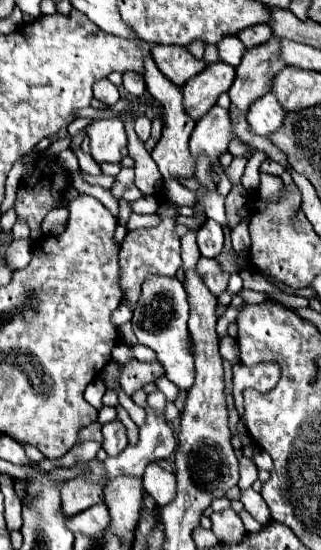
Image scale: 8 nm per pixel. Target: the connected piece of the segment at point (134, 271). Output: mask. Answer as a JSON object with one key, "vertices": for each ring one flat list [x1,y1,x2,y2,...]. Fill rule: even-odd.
{"vertices":[[157,195,156,198,159,201,159,209,157,209,157,215,161,217,161,223,153,229,135,229,135,231,129,231,123,245,121,245,121,253,119,253,119,265,121,265,121,287,125,291,125,297,123,301,127,301,131,307,135,307,137,303,137,297,141,293,141,285,145,281,147,275,151,273,159,273,159,275,169,275,173,277,179,269,179,263,181,263,181,257,179,257,179,237,173,233,175,229,175,205,171,205,169,201,160,201,164,198,161,195]]}

